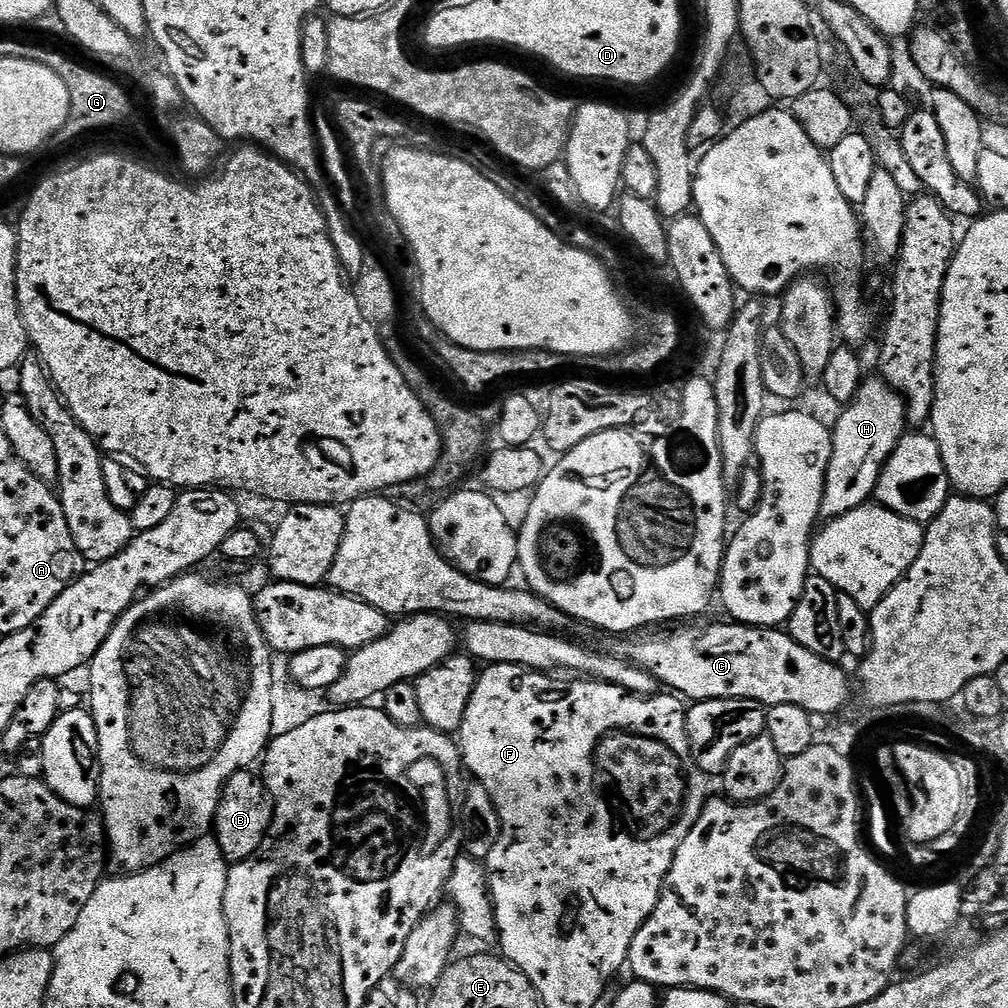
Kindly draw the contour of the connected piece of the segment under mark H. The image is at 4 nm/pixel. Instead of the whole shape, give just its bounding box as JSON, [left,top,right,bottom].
[820,378,906,521]

